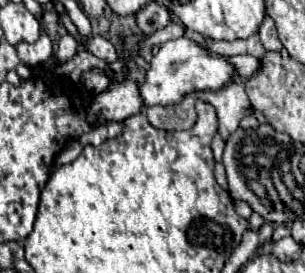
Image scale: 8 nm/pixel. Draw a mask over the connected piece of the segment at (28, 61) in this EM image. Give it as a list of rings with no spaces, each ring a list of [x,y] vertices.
[[[42,32],[40,38],[32,44],[28,44],[28,42],[16,44],[16,52],[18,52],[20,62],[24,62],[26,66],[32,68],[32,66],[38,66],[52,56],[52,42],[50,42],[48,34]]]

